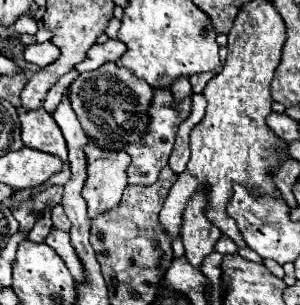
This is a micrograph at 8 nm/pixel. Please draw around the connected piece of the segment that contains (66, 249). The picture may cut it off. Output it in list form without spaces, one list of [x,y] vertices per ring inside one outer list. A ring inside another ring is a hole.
[[[52,229],[50,235],[44,239],[44,243],[50,245],[62,257],[62,261],[66,263],[66,267],[72,273],[74,281],[82,283],[84,281],[84,269],[82,269],[82,263],[80,263],[76,251],[72,249],[72,243],[70,243],[68,233],[66,231],[60,231],[60,229]]]

